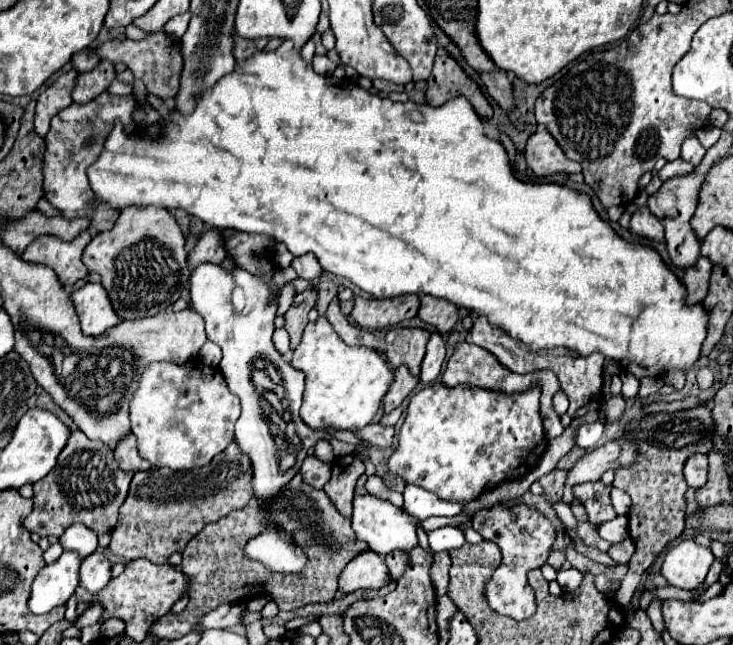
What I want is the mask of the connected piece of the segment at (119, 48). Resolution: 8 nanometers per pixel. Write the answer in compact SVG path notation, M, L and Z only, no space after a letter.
M158 31L158 33L150 33L142 41L130 41L130 39L106 41L104 45L98 47L98 53L102 59L108 59L110 63L124 63L134 73L134 77L146 85L148 93L152 93L164 101L174 99L178 95L180 75L182 75L180 39L176 39L164 31Z

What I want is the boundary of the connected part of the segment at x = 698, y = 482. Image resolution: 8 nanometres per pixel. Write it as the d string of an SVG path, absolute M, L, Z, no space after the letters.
M692 455L686 461L684 477L690 487L700 489L708 481L708 457L706 455Z

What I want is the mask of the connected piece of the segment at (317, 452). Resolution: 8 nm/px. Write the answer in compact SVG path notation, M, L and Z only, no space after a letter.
M318 441L318 443L314 445L314 457L318 457L320 461L326 461L326 463L330 463L330 461L334 459L330 443L328 443L328 441Z

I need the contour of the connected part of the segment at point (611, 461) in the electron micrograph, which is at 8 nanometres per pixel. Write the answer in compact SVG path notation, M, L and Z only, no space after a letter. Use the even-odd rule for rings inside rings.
M618 439L618 441L608 441L606 445L588 451L568 471L562 501L572 503L572 499L574 499L572 487L574 485L580 485L580 483L586 483L586 481L600 481L604 471L630 465L634 461L634 457L638 457L638 451L634 447L636 447L634 441Z

